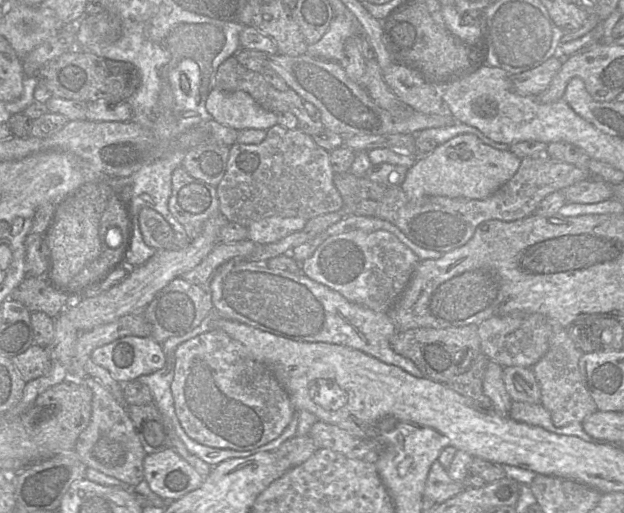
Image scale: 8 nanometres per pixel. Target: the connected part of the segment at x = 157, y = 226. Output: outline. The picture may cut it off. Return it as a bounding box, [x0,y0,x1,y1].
[138,207,175,250]

